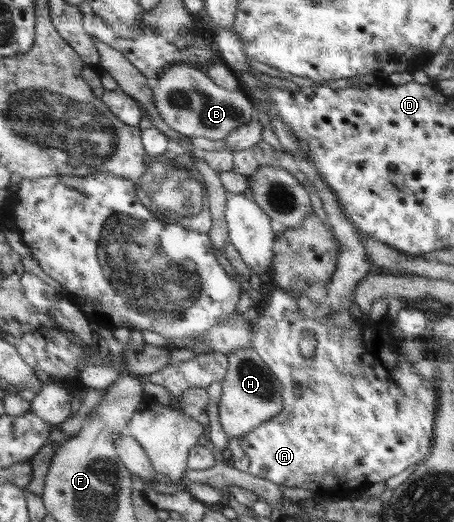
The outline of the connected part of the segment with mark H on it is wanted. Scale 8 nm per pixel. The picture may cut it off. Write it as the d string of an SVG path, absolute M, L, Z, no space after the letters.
M241 348L228 356L228 369L222 381L222 395L216 403L219 424L228 438L240 438L271 420L283 410L282 384L253 348Z

